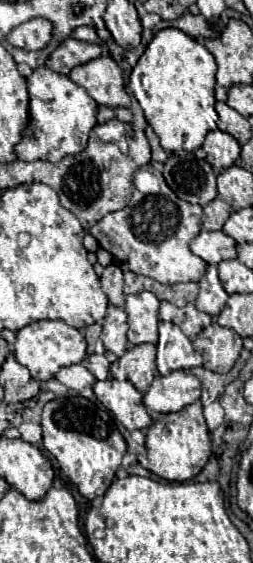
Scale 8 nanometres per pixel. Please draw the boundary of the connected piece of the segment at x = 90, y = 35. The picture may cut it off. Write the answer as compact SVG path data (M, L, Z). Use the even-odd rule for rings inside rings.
M77 27L71 37L73 39L79 39L79 41L85 41L85 43L95 43L95 45L101 45L103 43L93 27Z

